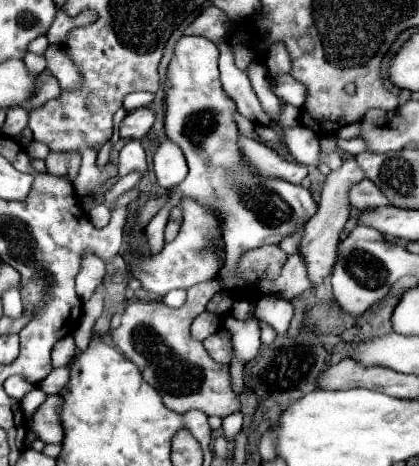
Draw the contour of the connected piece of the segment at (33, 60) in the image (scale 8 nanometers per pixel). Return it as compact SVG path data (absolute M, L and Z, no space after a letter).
M27 53L23 61L25 61L25 65L31 69L31 73L41 73L41 71L45 71L45 67L47 67L45 57L43 57L43 55L37 55L37 53Z

